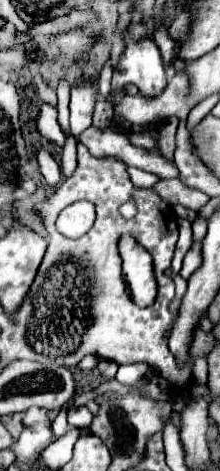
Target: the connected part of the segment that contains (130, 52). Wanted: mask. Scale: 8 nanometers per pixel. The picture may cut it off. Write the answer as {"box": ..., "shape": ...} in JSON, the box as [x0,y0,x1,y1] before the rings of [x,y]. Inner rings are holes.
{"box":[106,39,168,105],"shape":[[[152,39],[128,41],[120,65],[114,71],[112,91],[106,102],[113,105],[116,89],[123,89],[129,83],[134,83],[138,87],[138,93],[146,99],[152,99],[164,91],[168,79],[160,59],[160,51]]]}

